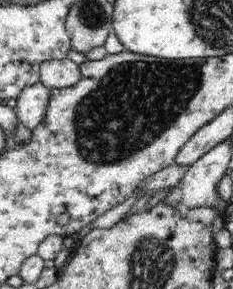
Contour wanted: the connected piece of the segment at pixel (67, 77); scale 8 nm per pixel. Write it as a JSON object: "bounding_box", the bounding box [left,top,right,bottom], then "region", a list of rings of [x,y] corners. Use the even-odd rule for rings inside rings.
{"bounding_box":[40,58,81,90],"region":[[[68,58],[55,59],[42,62],[40,76],[41,84],[49,90],[67,88],[79,82],[81,68],[79,68],[79,64]]]}

